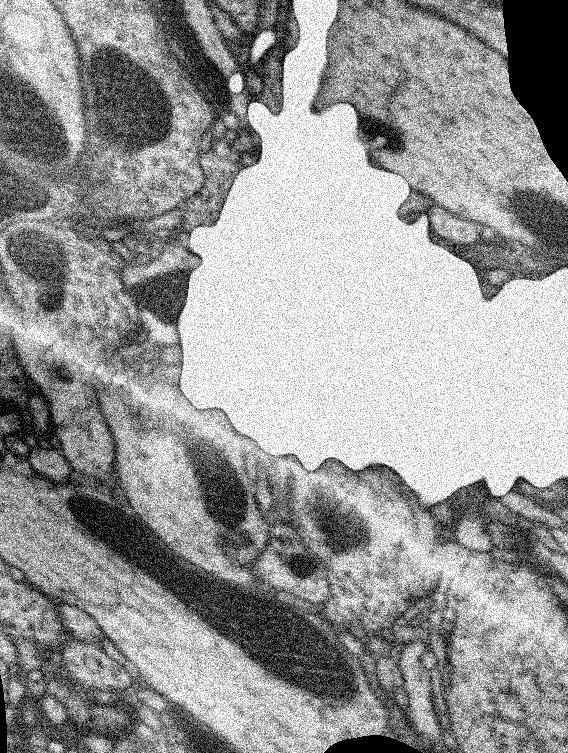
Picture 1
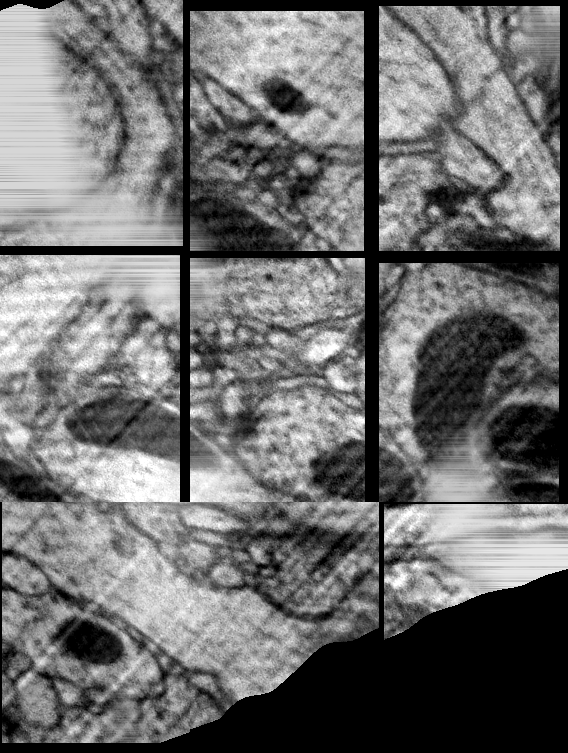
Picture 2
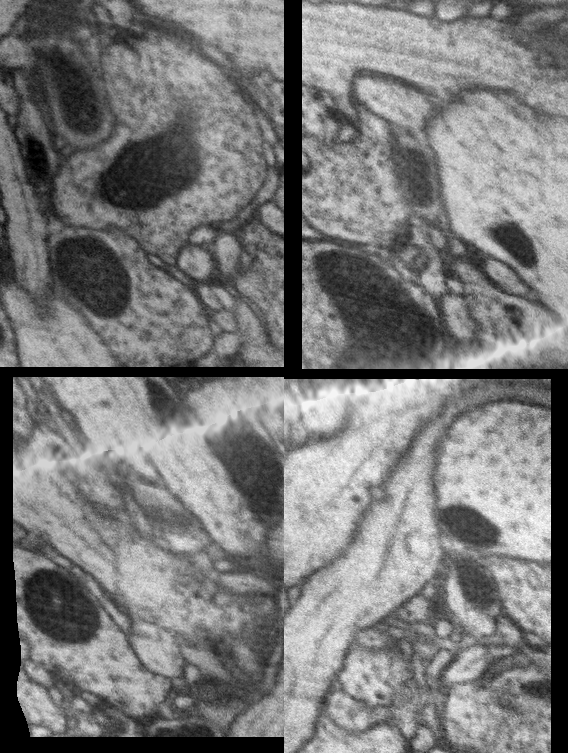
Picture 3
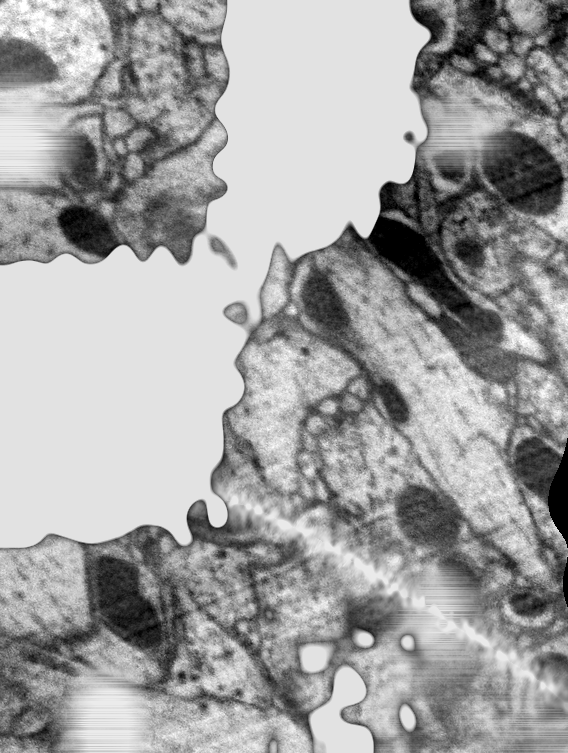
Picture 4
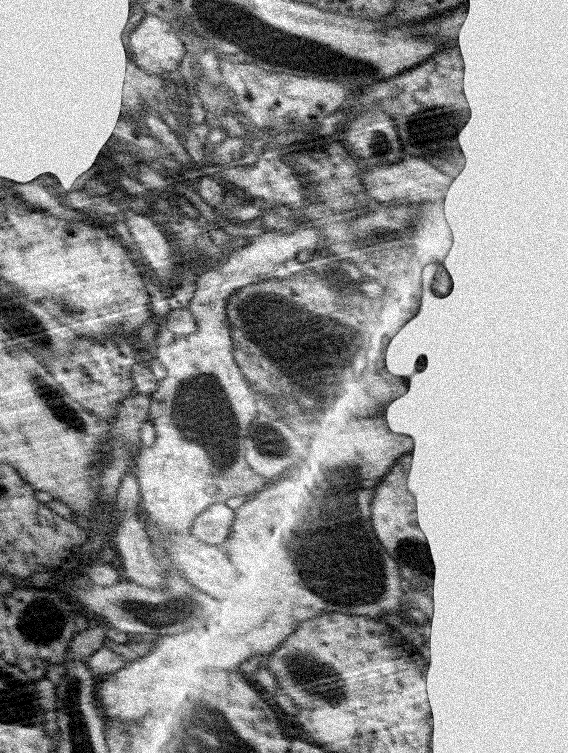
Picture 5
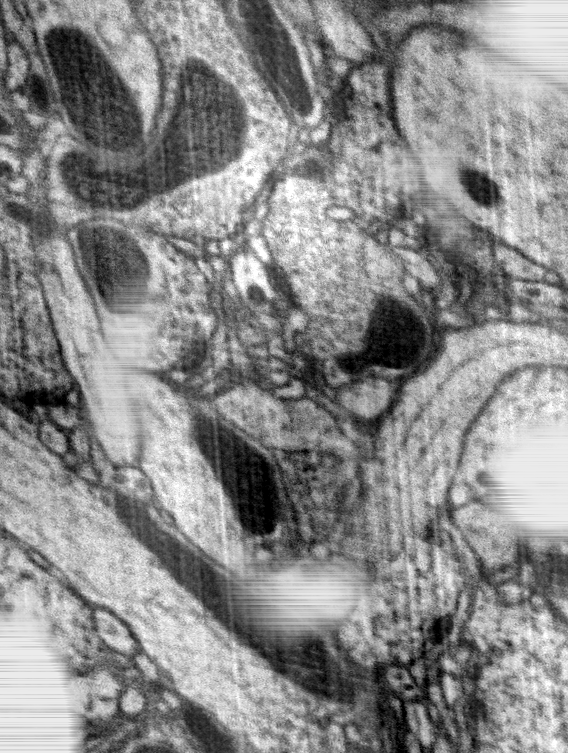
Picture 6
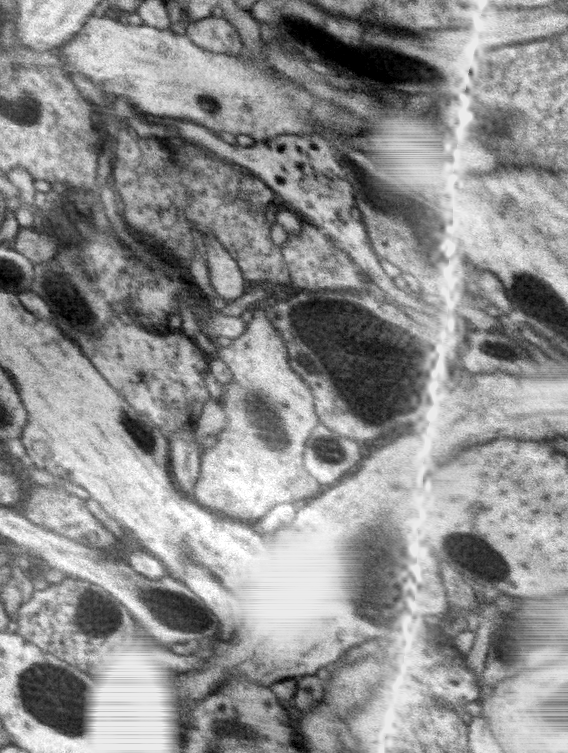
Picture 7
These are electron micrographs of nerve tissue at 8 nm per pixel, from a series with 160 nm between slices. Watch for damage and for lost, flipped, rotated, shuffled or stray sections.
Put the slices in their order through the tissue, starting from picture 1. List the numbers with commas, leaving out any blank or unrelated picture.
1, 6, 2, 3, 4, 7, 5

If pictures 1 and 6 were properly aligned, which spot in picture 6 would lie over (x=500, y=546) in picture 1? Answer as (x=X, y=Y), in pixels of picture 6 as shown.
(x=543, y=591)

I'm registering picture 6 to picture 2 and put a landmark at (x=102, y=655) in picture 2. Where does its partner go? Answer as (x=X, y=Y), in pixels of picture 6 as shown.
(x=20, y=588)

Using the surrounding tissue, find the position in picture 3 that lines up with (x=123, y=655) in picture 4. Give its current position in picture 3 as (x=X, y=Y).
(x=413, y=117)

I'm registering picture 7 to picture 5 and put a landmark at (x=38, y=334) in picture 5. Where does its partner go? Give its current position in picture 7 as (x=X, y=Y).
(x=97, y=335)

